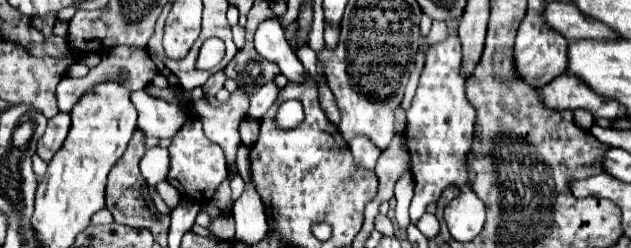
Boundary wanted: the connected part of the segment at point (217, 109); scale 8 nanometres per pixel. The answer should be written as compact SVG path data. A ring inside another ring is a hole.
M241 89L231 93L227 103L219 103L215 97L209 97L209 95L205 95L201 101L195 103L195 111L203 119L205 135L209 139L215 139L215 143L223 147L227 165L233 169L233 175L231 175L233 201L237 201L245 189L245 181L237 171L235 159L237 159L237 149L241 145L237 127L247 117L247 107L249 107L247 95Z

